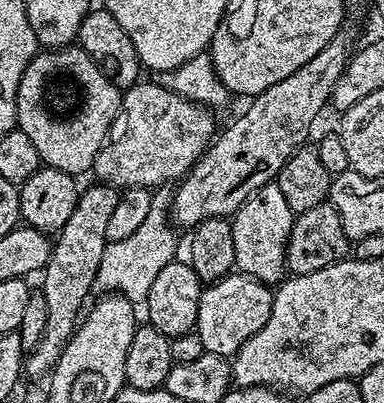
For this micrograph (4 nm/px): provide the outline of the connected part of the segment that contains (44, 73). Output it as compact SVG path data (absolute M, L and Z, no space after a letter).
M65 46L62 48L50 48L40 50L33 55L29 64L24 65L24 73L22 78L18 80L18 94L16 95L16 123L19 131L24 132L30 137L30 142L34 142L34 146L38 149L41 161L47 167L54 170L62 170L66 174L80 178L83 172L86 174L92 172L92 163L94 158L98 158L98 150L102 150L105 138L108 137L110 126L114 122L114 118L120 109L120 101L122 99L121 89L114 86L114 82L110 82L110 78L106 78L106 74L102 74L102 70L94 62L94 58L90 58L90 54L86 54L83 48L79 46Z

